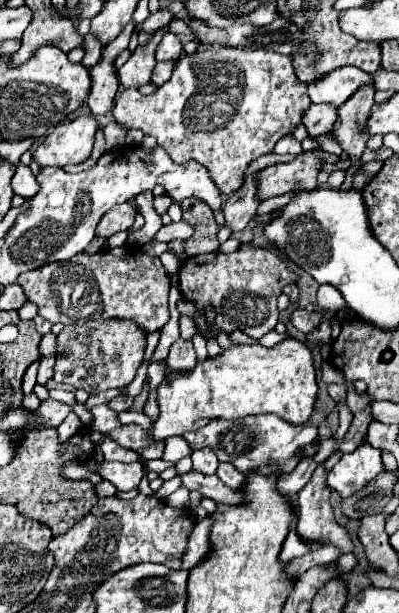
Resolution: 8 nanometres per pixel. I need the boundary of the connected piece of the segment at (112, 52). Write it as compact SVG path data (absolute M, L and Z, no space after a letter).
M130 20L119 34L119 38L105 46L103 62L91 68L91 90L87 96L87 104L93 114L107 114L113 110L113 100L119 86L119 80L115 76L115 58L127 48L129 36L132 35L134 28L135 23Z

